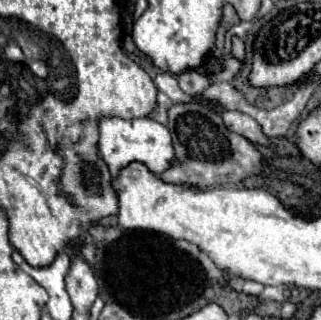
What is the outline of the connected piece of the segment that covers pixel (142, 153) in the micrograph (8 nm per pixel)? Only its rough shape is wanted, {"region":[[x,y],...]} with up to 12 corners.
{"region":[[154,119],[100,121],[100,155],[118,173],[132,161],[154,175],[176,163]]}

